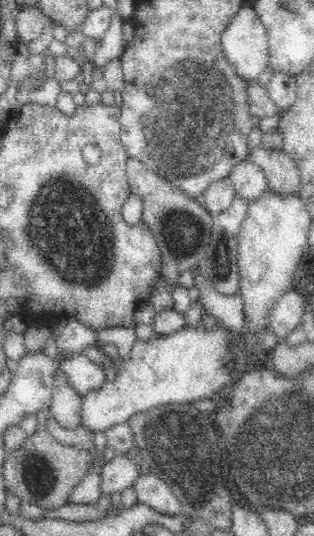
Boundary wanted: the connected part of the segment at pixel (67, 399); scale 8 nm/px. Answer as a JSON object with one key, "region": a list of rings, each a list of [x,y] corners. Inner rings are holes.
{"region":[[[62,362],[55,372],[50,396],[50,416],[53,416],[59,426],[67,430],[76,429],[81,424],[83,396],[79,396],[66,381],[63,374]]]}

